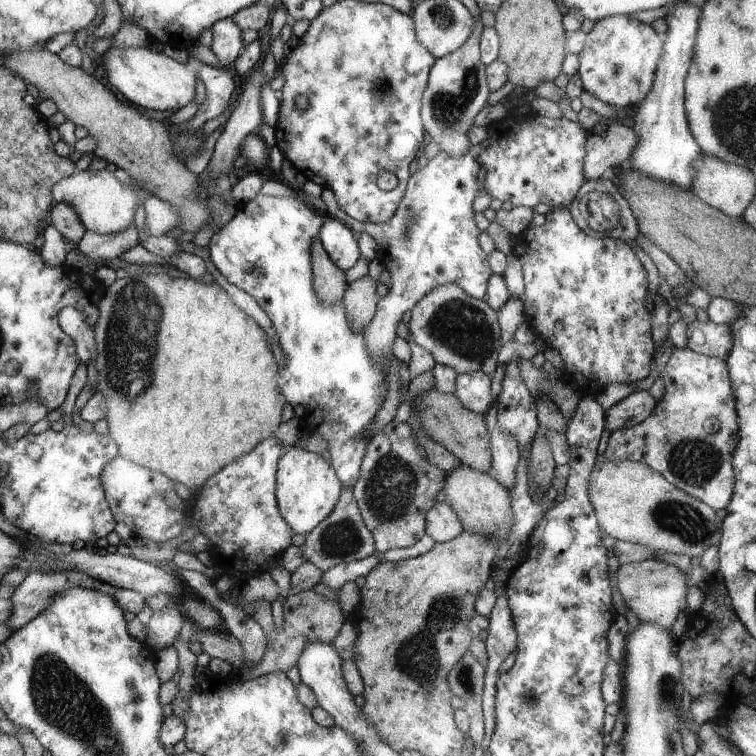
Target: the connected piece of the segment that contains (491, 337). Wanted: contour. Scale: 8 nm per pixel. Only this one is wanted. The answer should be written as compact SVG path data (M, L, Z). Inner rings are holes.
M442 284L429 292L406 318L410 340L432 354L437 364L454 368L457 373L482 371L493 375L498 366L500 325L496 310L485 299L467 295L456 284Z

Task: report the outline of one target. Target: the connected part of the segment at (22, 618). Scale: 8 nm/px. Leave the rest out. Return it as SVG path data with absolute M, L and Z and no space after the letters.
M50 571L50 572L33 572L30 573L16 590L10 596L12 600L12 616L7 620L7 623L12 626L13 630L22 628L26 623L29 623L32 619L36 619L42 612L46 612L46 608L50 606L62 594L62 592L68 592L70 588L78 588L81 586L85 589L95 590L96 592L102 592L106 596L115 596L117 587L114 585L106 584L105 581L94 580L94 577L86 576L82 572L68 572L68 571Z

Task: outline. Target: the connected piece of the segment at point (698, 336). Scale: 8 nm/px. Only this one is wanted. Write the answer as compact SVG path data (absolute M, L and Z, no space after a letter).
M696 319L686 326L687 348L709 357L725 359L732 346L734 336L729 325L701 322Z

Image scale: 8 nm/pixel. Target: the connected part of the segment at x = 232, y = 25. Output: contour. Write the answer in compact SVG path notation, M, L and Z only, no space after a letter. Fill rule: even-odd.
M228 17L214 23L211 31L213 40L210 48L216 54L220 65L228 67L245 51L244 40L242 40L244 30Z

